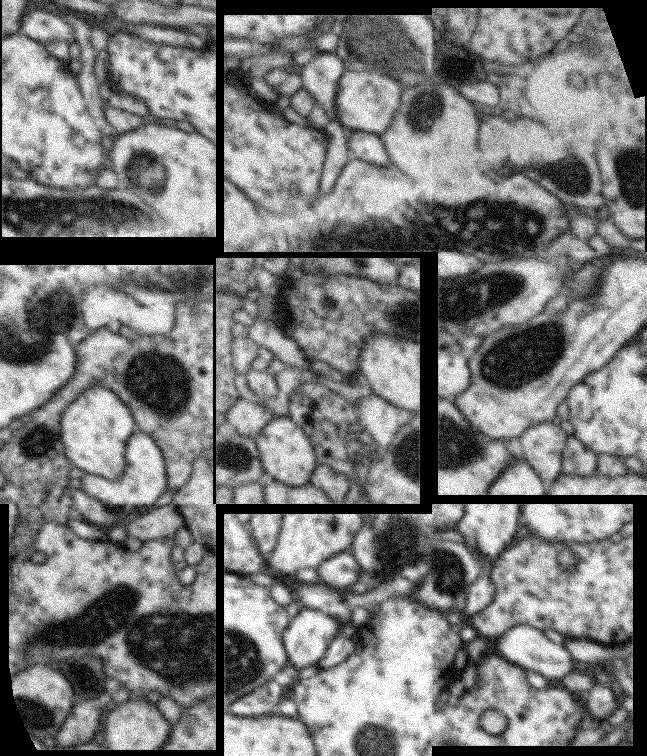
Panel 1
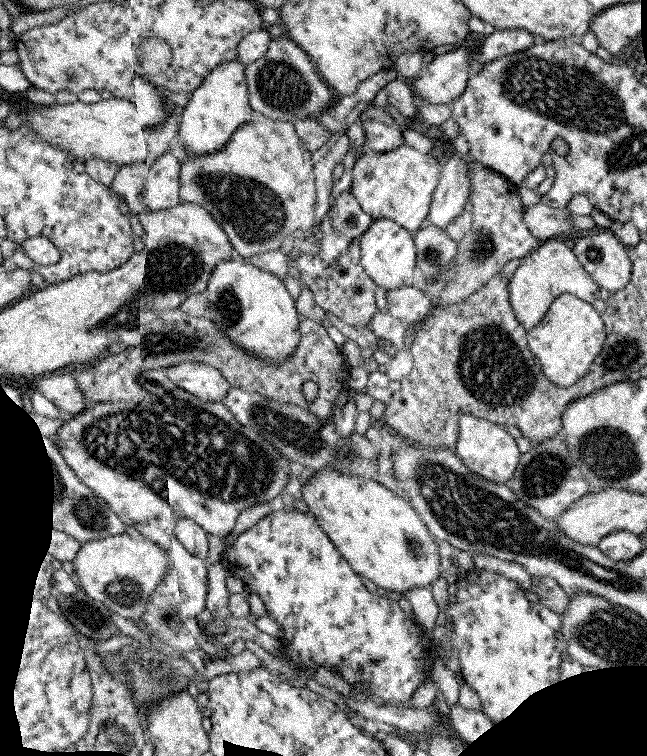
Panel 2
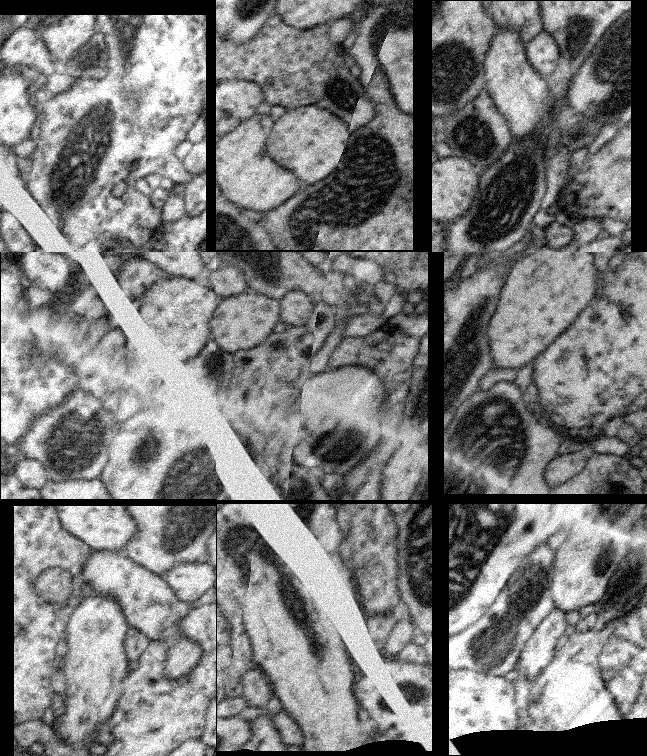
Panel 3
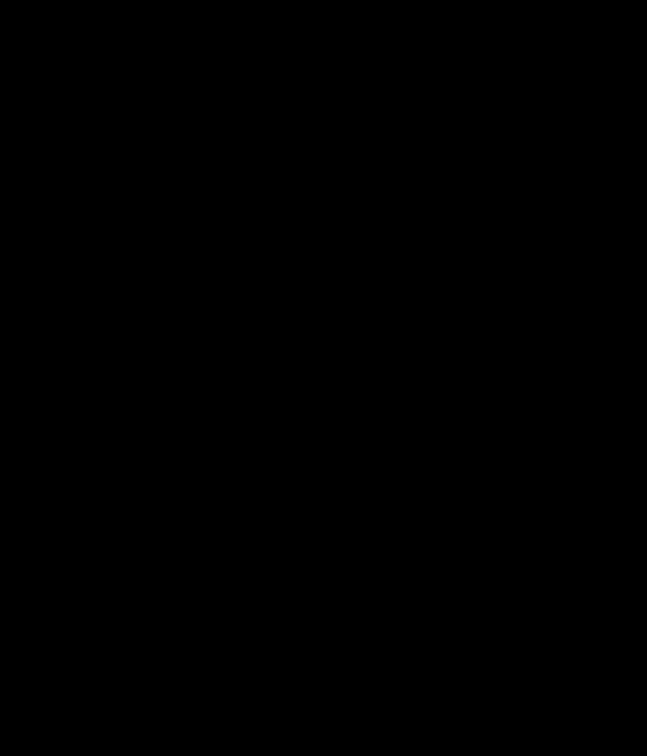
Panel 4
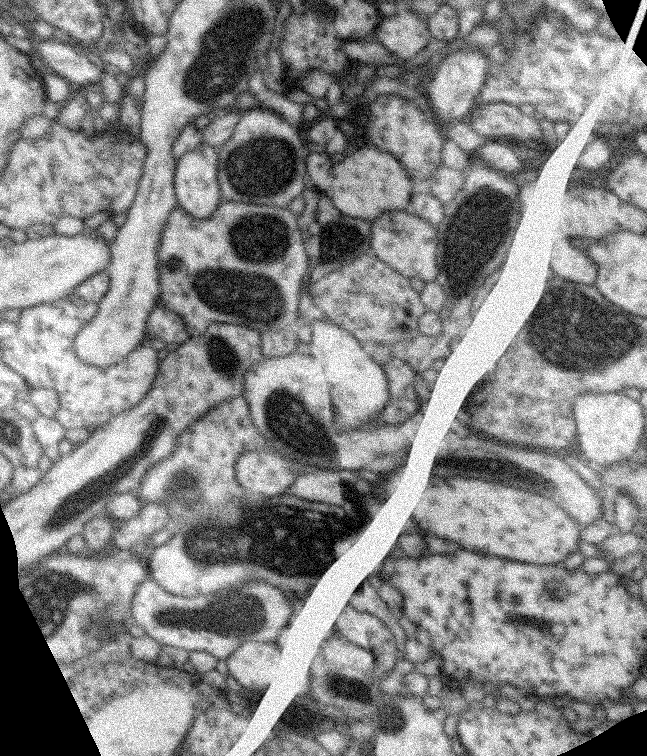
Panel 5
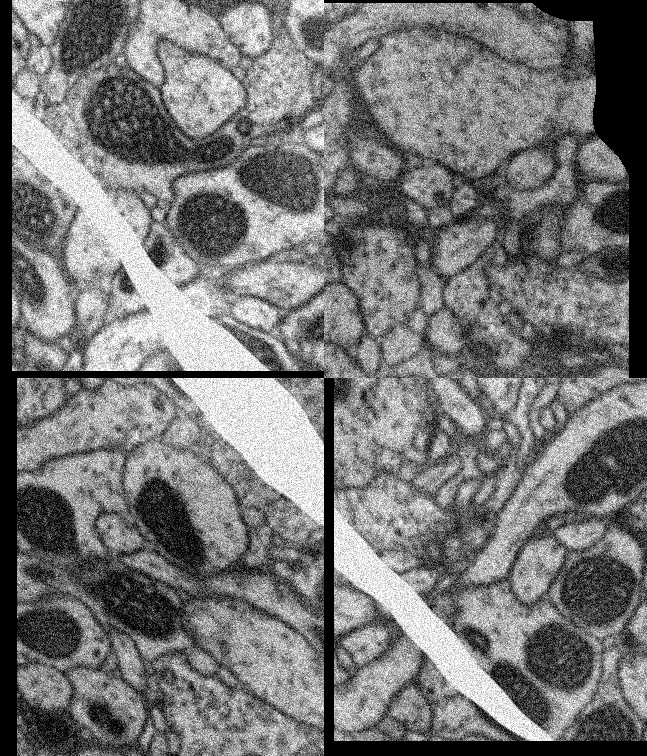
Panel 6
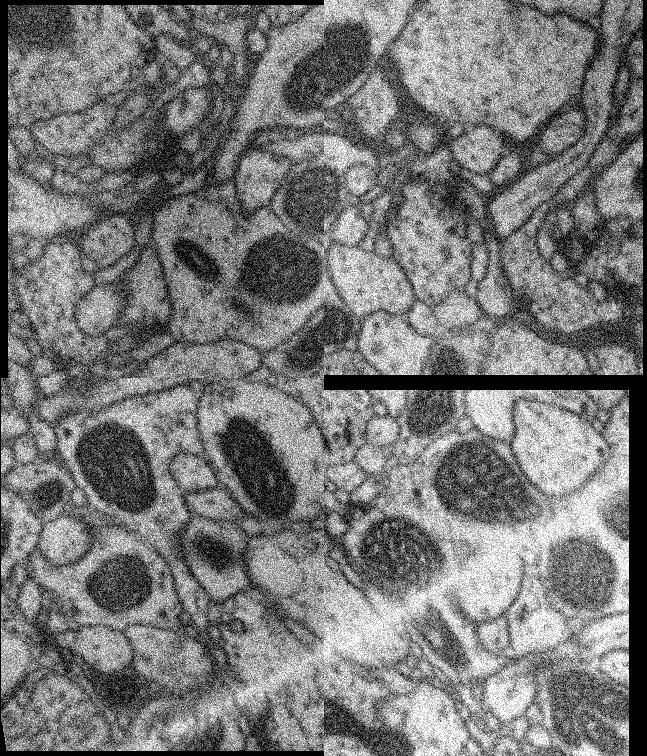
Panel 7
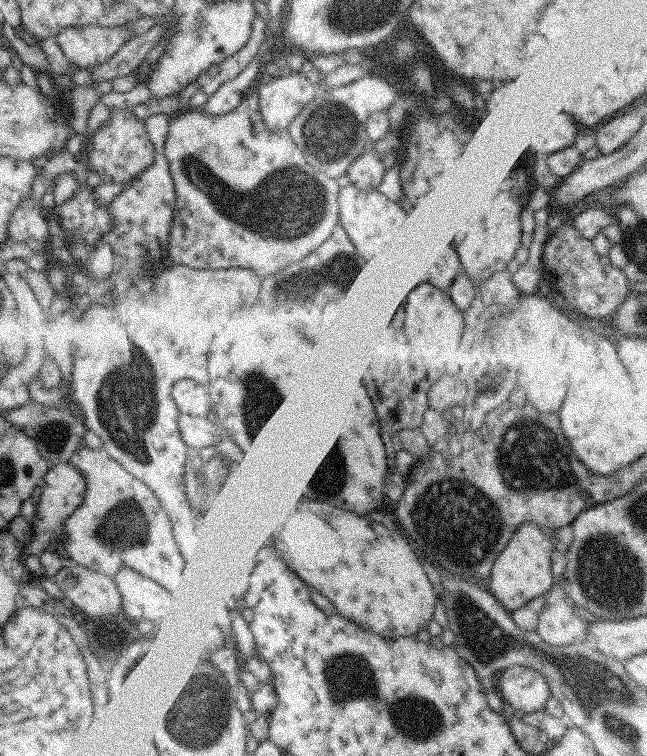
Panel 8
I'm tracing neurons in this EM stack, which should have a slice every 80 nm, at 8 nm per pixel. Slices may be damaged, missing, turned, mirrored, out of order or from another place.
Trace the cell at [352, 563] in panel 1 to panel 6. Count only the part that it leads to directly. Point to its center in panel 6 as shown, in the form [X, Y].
[643, 627]

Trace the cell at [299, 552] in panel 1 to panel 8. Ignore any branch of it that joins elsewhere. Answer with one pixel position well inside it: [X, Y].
[377, 228]

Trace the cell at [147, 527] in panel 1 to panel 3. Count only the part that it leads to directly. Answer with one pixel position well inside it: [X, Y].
[200, 192]

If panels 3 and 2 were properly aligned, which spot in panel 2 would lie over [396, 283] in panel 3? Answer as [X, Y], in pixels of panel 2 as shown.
[387, 390]

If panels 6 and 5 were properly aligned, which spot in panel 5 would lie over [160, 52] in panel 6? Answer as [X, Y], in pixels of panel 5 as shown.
[577, 250]

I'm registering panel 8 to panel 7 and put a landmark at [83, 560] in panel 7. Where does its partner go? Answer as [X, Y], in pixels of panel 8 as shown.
[86, 502]

